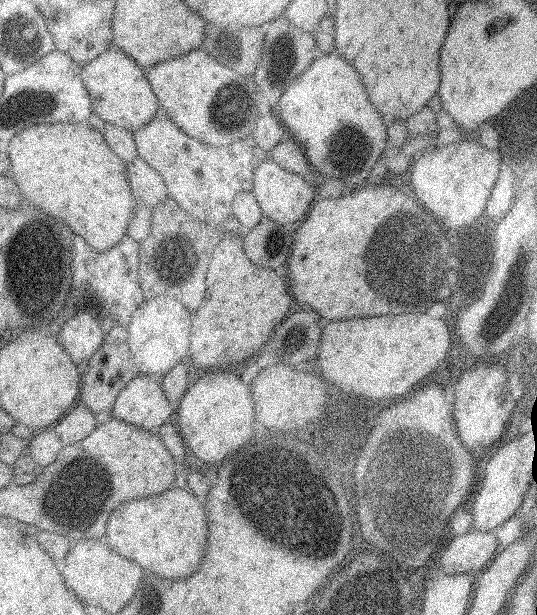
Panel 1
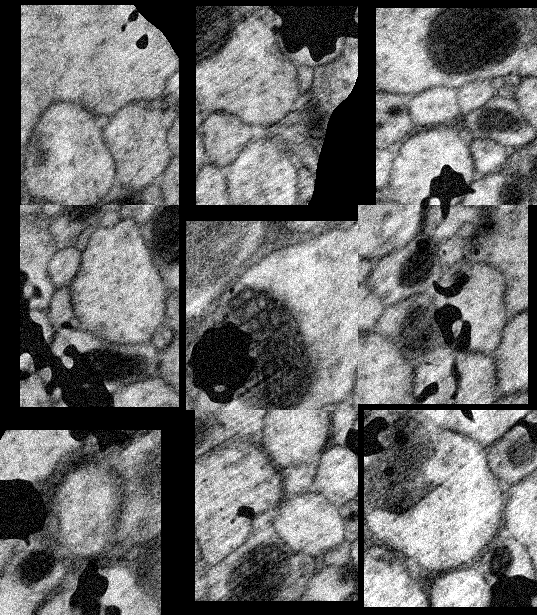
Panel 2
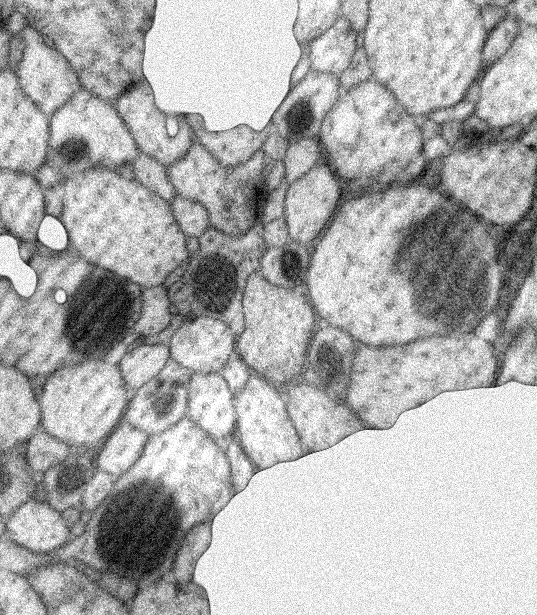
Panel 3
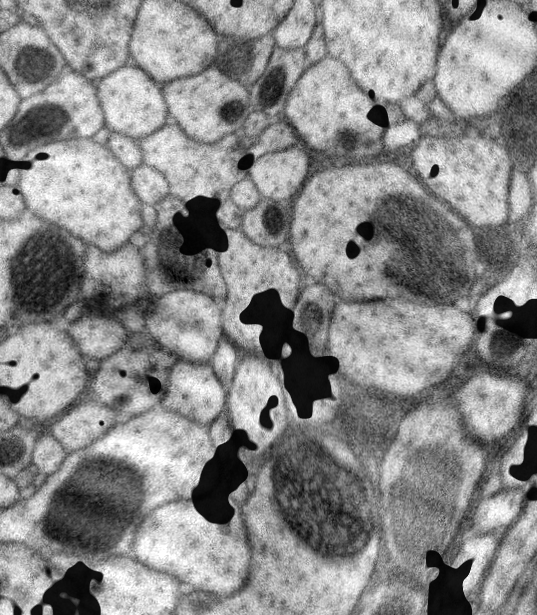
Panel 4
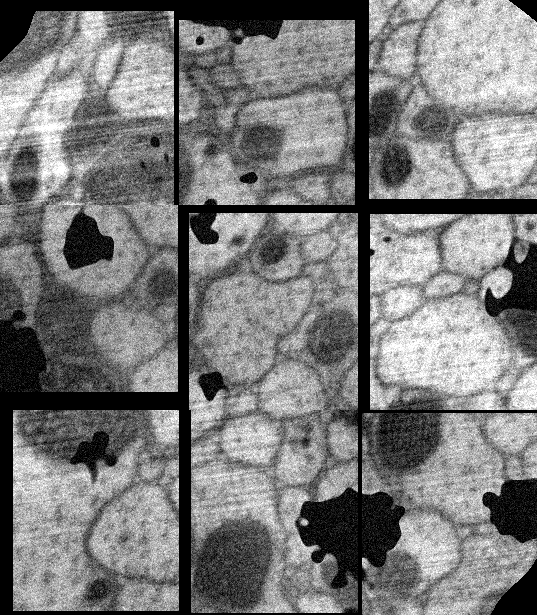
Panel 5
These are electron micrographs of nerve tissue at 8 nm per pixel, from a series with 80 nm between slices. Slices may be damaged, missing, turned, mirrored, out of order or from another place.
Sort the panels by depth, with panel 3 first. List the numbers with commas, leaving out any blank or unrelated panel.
3, 2, 4, 5, 1

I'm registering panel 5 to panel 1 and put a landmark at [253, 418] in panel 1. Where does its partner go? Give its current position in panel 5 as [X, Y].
[135, 369]

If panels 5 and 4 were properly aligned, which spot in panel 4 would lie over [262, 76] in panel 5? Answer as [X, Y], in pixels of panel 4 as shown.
[387, 87]

